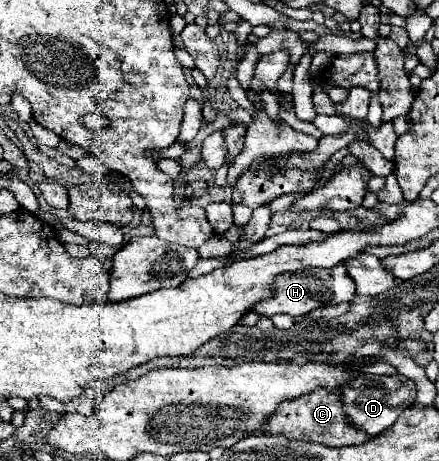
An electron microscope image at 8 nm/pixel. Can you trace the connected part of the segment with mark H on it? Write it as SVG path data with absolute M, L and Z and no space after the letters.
M337 264L331 270L321 272L319 276L313 276L313 270L299 270L299 272L283 272L275 278L275 292L271 298L259 300L253 304L253 312L263 314L263 316L275 316L275 314L289 314L289 316L303 316L319 306L329 306L329 304L341 304L341 302L351 302L355 298L355 284L347 276L345 266Z

